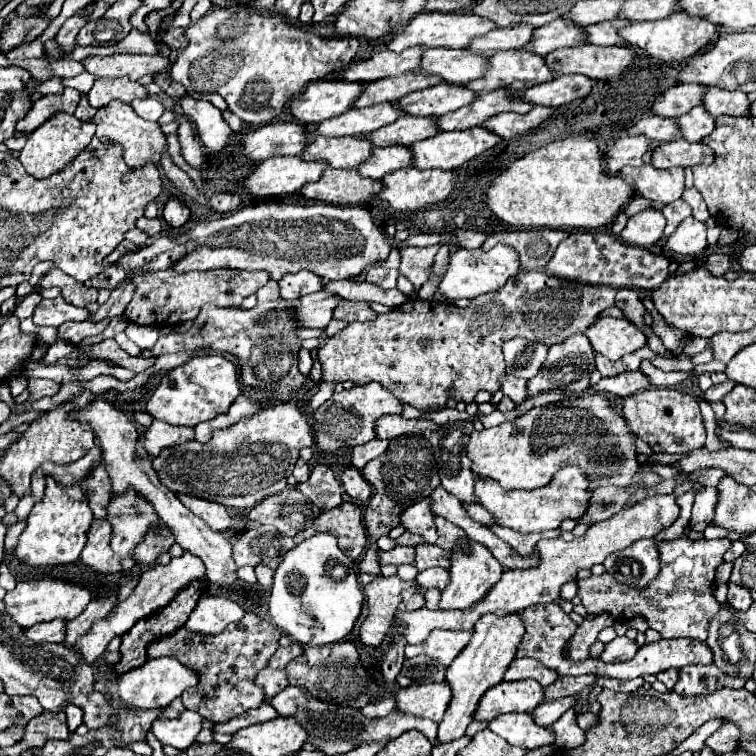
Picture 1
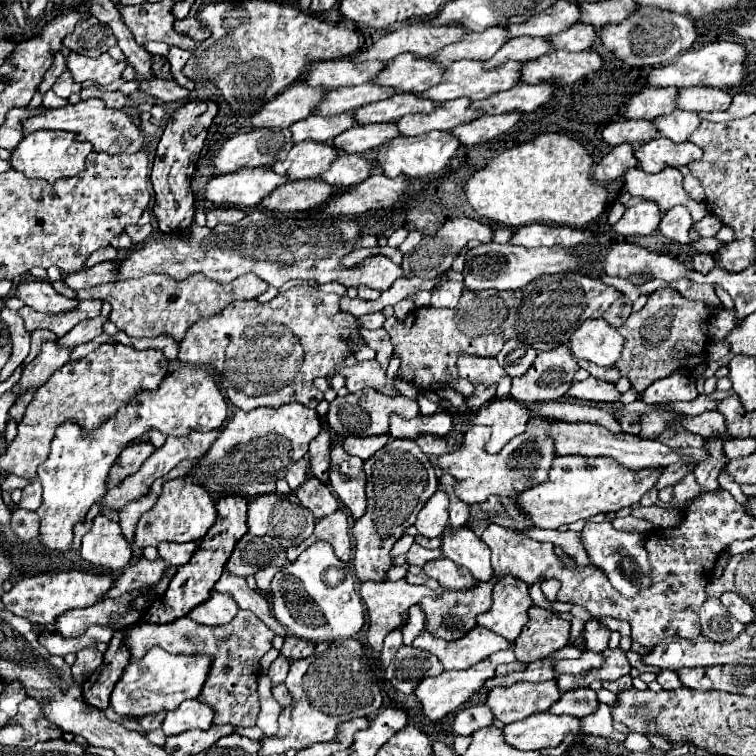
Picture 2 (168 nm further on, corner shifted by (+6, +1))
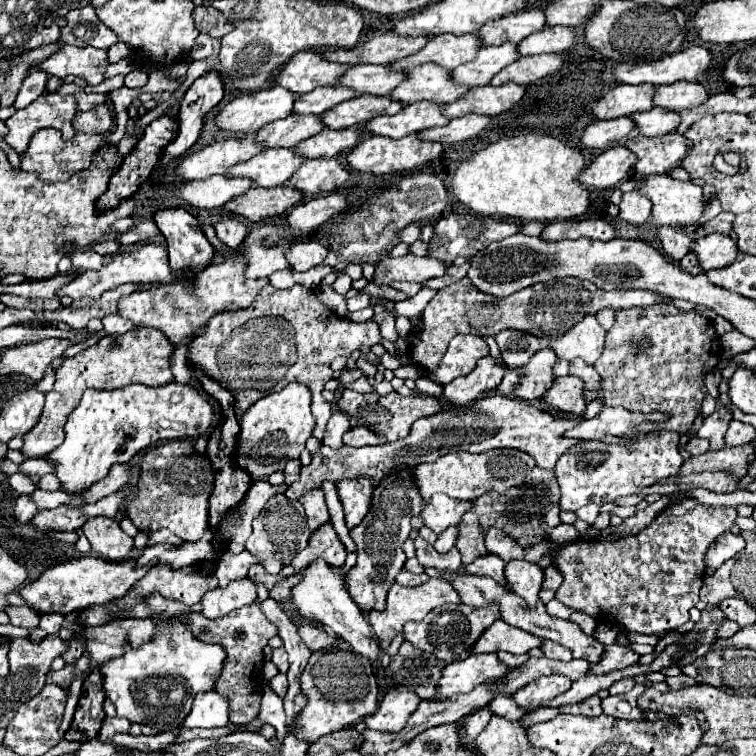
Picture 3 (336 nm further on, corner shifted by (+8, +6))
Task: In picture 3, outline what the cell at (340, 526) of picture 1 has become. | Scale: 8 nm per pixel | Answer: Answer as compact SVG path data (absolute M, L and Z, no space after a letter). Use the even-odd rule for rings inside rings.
M331 523L319 527L311 539L309 539L309 545L293 559L293 567L295 571L303 571L307 567L307 561L313 561L313 559L325 559L327 565L333 565L333 567L343 567L345 563L345 547L341 543L341 539L337 537L335 529Z

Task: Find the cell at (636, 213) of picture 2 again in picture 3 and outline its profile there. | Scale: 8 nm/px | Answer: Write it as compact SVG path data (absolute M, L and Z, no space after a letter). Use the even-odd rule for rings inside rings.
M629 191L629 193L623 193L619 209L621 209L619 217L623 221L633 223L633 225L641 225L651 215L651 201L639 191Z

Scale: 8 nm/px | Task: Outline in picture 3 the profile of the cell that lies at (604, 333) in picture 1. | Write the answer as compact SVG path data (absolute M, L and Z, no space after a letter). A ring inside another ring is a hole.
M587 315L565 335L553 339L549 343L549 349L553 349L559 359L571 361L575 357L581 357L587 365L593 365L603 353L603 341L605 329L597 323L593 315Z

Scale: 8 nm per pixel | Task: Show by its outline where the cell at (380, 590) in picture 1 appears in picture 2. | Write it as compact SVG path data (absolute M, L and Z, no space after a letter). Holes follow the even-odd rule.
M405 578L397 580L397 582L363 582L361 584L361 598L367 606L367 614L369 614L369 630L367 630L367 642L373 650L381 650L383 646L383 638L399 628L403 624L403 612L407 612L413 604L421 602L421 598L425 596L435 596L433 590L429 590L427 586L415 586L409 584Z

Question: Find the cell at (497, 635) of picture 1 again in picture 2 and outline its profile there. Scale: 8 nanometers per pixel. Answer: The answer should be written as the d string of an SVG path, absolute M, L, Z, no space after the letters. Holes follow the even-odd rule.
M513 576L501 578L493 590L491 610L479 614L477 624L513 642L521 628L529 622L527 610L533 602L529 598L527 588L529 586L525 582Z

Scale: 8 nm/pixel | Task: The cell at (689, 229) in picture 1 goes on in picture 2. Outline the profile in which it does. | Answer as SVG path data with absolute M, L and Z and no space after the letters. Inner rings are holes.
M707 214L705 218L701 218L699 222L693 224L693 228L695 228L701 236L715 236L721 226L723 226L723 222L721 222L717 216L713 216L713 214Z

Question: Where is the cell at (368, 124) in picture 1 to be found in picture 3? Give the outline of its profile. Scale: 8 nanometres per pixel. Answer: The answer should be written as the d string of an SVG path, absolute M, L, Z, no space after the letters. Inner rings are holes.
M289 115L285 119L263 125L255 135L255 141L263 147L285 147L293 149L299 141L317 135L323 129L323 123L317 115Z

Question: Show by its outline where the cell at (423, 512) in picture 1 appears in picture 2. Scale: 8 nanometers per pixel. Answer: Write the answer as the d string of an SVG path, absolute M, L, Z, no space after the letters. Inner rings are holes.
M435 492L427 504L423 506L423 510L417 514L417 520L415 520L415 528L421 536L427 536L427 538L435 538L435 536L441 536L441 532L445 530L447 526L447 518L449 518L449 498L445 492Z

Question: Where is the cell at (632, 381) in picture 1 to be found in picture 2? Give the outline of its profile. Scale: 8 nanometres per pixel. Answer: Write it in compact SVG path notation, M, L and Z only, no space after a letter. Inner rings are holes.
M589 376L583 382L575 382L575 386L571 386L567 396L589 402L619 402L621 392L613 382L603 382L599 378Z

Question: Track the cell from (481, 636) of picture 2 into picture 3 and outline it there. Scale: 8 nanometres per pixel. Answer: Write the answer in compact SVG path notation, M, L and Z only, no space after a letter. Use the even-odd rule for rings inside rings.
M495 621L473 645L471 653L497 653L497 651L507 651L513 655L523 655L529 653L535 647L543 647L543 641L507 625L505 621Z

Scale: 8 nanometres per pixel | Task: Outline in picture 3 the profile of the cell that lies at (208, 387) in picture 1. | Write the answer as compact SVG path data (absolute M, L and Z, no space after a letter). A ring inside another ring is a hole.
M169 383L163 387L147 387L147 385L127 385L121 389L87 389L79 407L69 415L65 423L65 441L49 453L47 461L57 469L57 477L63 483L63 491L83 491L103 479L111 465L115 463L129 463L139 451L157 445L161 441L175 441L175 439L197 439L199 435L207 433L215 417L213 405L209 397L201 391L193 389L191 385Z

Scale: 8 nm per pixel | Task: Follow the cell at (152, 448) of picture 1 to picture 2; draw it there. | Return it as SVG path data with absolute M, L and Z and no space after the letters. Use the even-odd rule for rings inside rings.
M141 440L141 442L135 442L135 444L131 444L131 446L125 446L125 450L121 452L121 460L119 460L119 464L115 464L113 468L111 468L111 486L113 484L119 484L123 478L127 478L127 476L131 476L131 474L135 474L139 468L141 468L141 464L151 456L155 452L155 446L153 446L153 442L149 442L149 440Z

